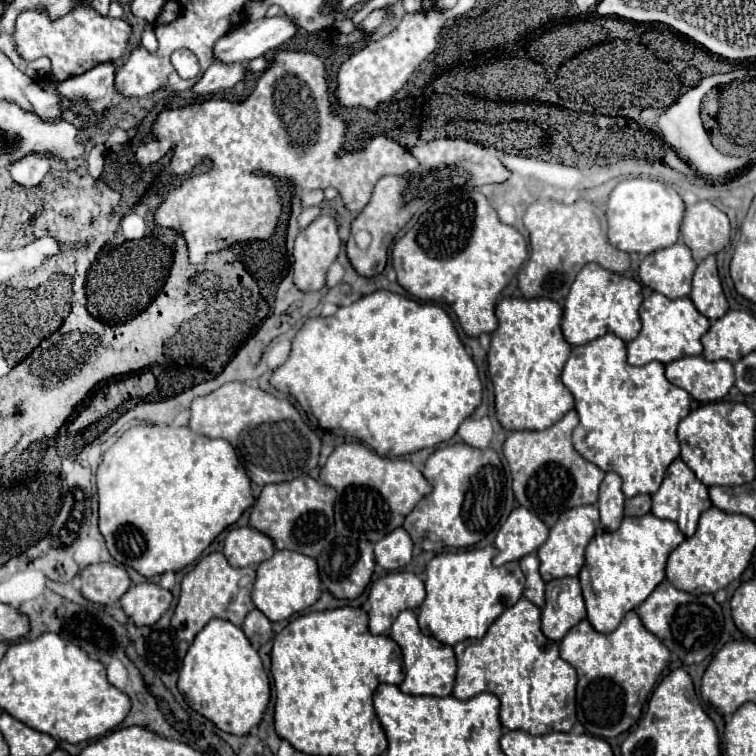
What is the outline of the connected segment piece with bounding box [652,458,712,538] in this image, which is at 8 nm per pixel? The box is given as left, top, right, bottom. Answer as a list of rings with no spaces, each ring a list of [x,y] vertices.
[[[676,458],[676,460],[668,466],[662,486],[660,486],[658,492],[652,496],[652,514],[658,516],[658,518],[676,522],[678,528],[682,530],[682,534],[688,536],[688,538],[696,532],[700,514],[702,514],[704,510],[708,510],[710,506],[712,506],[712,502],[710,502],[710,496],[708,496],[708,488],[696,478],[696,474],[694,474],[680,458]]]

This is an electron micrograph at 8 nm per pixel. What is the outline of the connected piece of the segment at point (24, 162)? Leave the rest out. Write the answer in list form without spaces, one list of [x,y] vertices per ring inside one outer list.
[[[30,152],[10,164],[10,174],[12,174],[14,182],[18,182],[22,186],[38,186],[42,182],[44,174],[50,170],[50,162],[52,162],[50,156]]]

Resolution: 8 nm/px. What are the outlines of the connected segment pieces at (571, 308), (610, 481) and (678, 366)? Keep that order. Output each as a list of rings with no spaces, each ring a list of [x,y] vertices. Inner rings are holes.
[[[586,264],[580,274],[576,276],[570,294],[564,302],[564,318],[562,318],[562,332],[572,346],[588,344],[598,336],[608,332],[616,334],[624,342],[630,342],[640,332],[640,316],[638,308],[642,304],[642,286],[634,278],[620,276],[602,268],[600,264]]]
[[[608,472],[606,478],[600,484],[600,522],[606,532],[618,530],[622,518],[624,518],[624,492],[622,492],[622,478],[616,472]]]
[[[684,356],[666,364],[666,378],[698,402],[722,400],[736,380],[730,360],[710,362],[704,356]]]

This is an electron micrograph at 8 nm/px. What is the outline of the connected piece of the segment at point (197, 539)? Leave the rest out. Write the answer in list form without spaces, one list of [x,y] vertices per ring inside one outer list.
[[[132,426],[104,454],[98,468],[100,532],[106,540],[108,552],[116,562],[132,566],[146,578],[186,568],[224,528],[234,524],[252,502],[250,478],[238,462],[232,444],[224,438],[196,434],[188,426]]]

